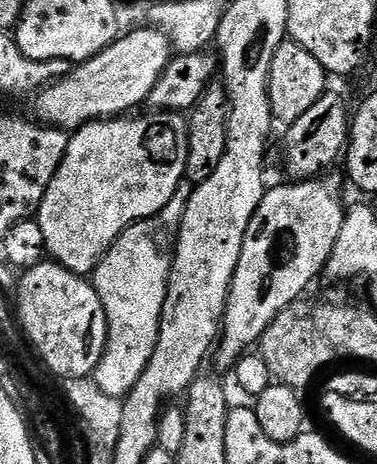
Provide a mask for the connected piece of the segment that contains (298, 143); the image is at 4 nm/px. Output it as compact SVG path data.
M332 91L325 92L319 100L305 111L285 132L285 155L283 164L286 172L296 180L308 180L324 174L348 146L351 115L344 101Z

